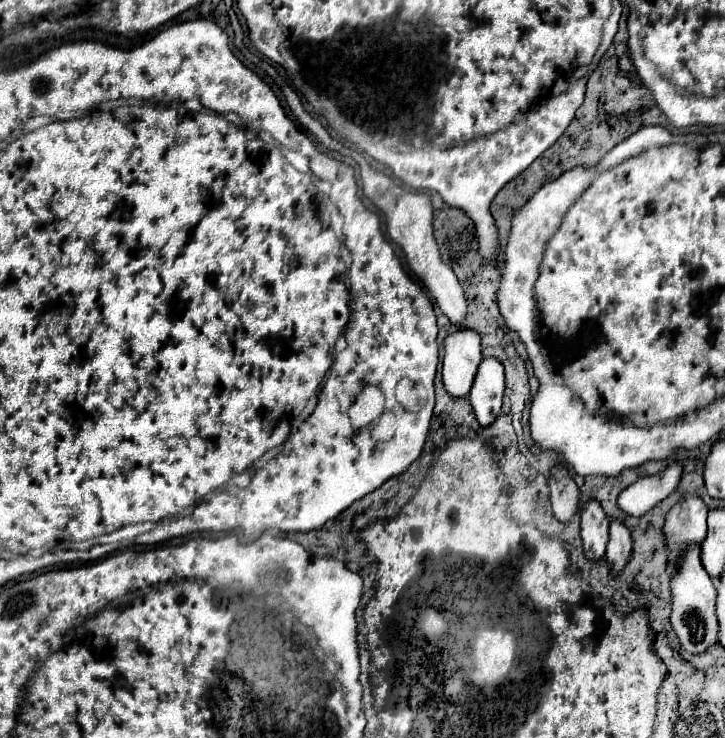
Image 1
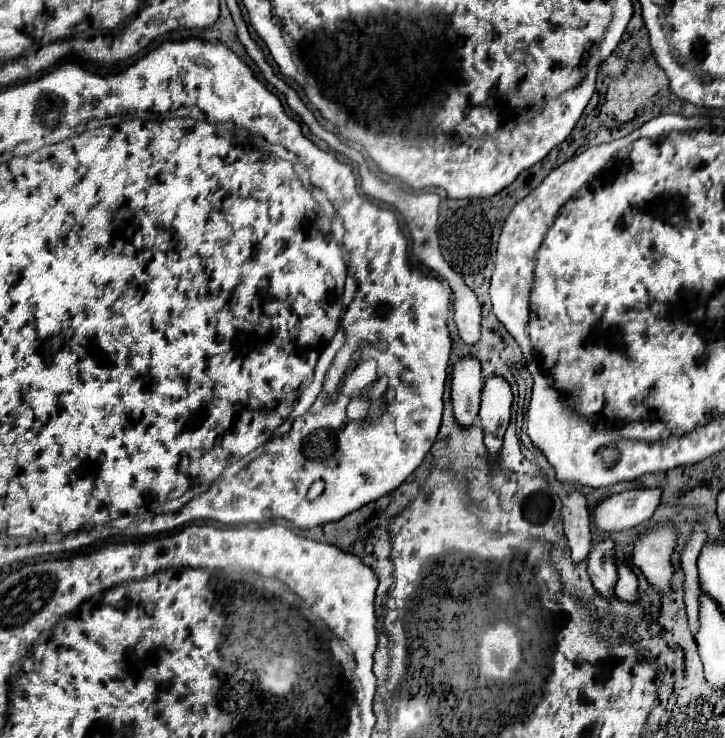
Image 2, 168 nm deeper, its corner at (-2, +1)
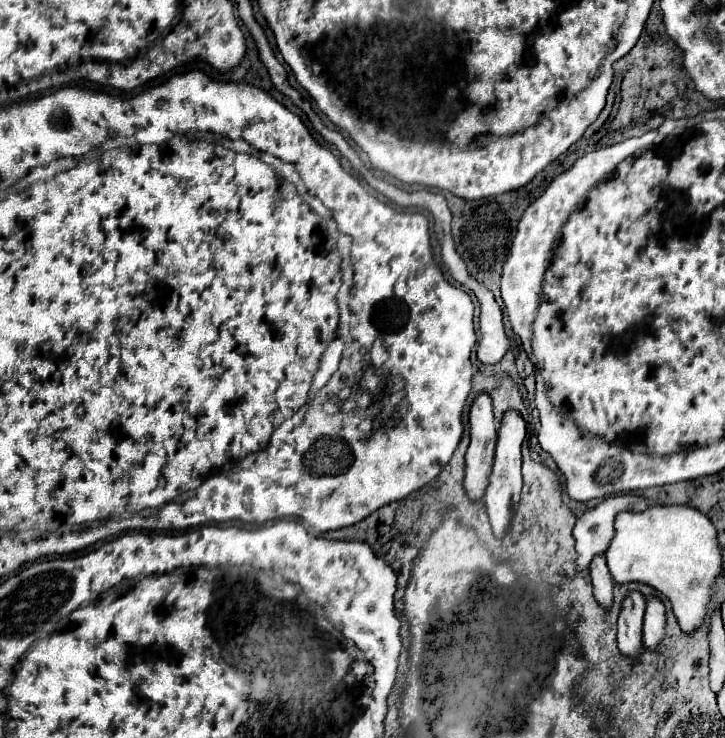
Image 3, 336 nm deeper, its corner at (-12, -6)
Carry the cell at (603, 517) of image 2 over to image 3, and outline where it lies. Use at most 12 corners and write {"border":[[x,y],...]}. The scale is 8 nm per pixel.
{"border":[[616,495],[586,511],[574,527],[576,571],[608,549],[620,511],[648,501]]}

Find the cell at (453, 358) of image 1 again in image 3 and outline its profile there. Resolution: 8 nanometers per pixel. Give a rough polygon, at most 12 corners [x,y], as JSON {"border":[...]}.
{"border":[[492,399],[470,409],[464,489],[480,501],[488,489],[498,435]]}

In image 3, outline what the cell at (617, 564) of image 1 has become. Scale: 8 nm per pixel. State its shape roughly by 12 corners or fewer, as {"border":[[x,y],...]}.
{"border":[[646,597],[644,645],[656,651],[666,635],[666,609]]}

